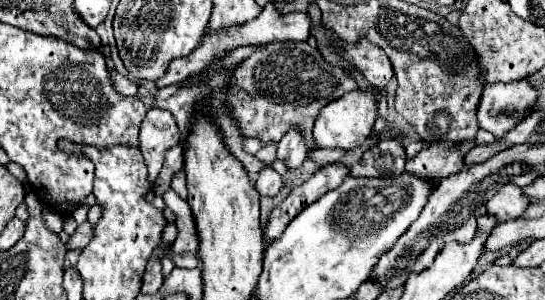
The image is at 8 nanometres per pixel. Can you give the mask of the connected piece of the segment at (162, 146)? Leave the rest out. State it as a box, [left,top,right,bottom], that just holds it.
[139,107,181,185]

